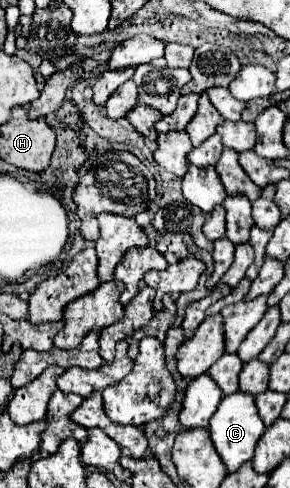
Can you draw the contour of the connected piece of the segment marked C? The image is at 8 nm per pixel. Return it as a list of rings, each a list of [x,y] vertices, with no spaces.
[[[241,390],[233,392],[229,396],[223,396],[221,404],[217,406],[217,410],[209,422],[209,430],[211,430],[213,444],[227,466],[227,472],[235,472],[243,462],[253,458],[255,444],[261,438],[261,434],[265,432],[265,424],[261,422],[259,414],[257,414],[255,396],[253,394],[241,394]]]

